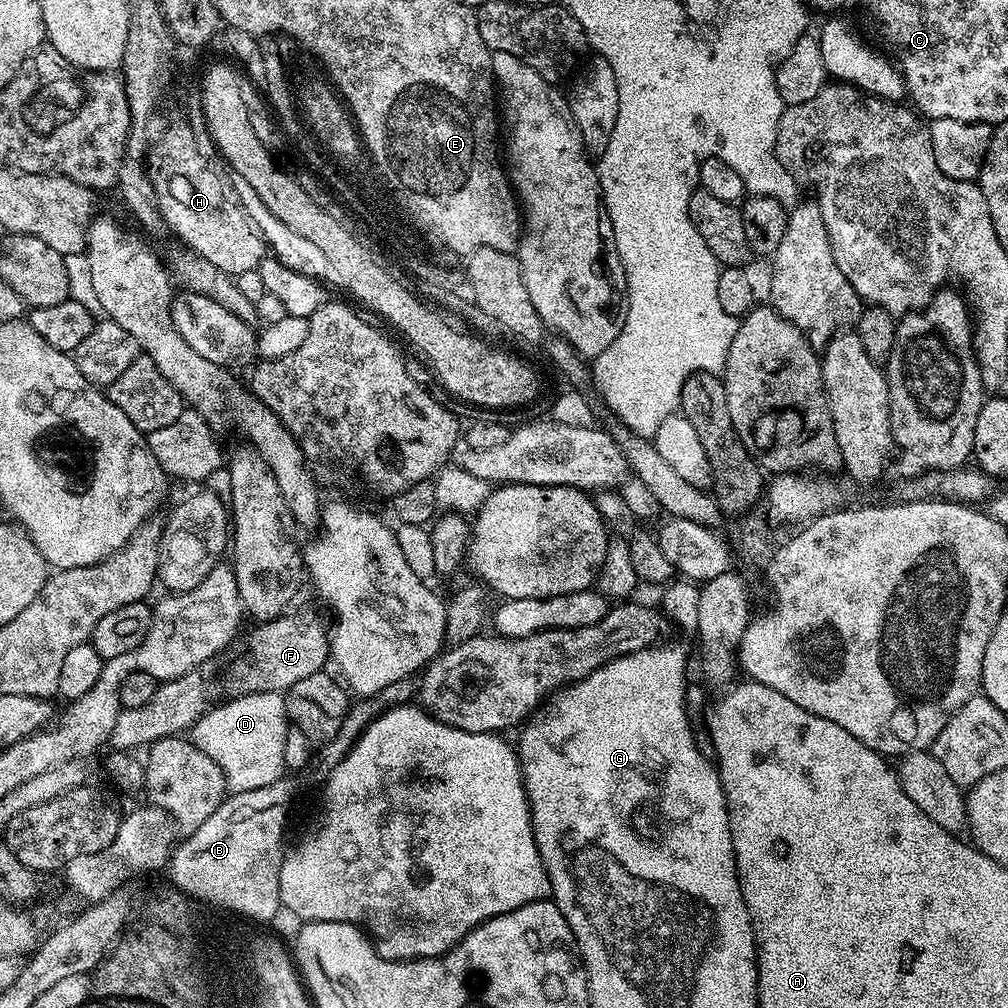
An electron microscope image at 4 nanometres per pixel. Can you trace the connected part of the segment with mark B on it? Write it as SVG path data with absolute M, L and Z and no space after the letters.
M283 776L272 782L269 787L258 790L235 792L225 798L198 826L198 830L187 833L173 847L168 859L166 874L171 887L186 890L186 894L193 901L205 900L216 908L225 908L228 912L240 914L260 922L272 919L282 905L280 902L281 864L284 861L286 843L284 832L292 802L298 792L297 780L292 776Z

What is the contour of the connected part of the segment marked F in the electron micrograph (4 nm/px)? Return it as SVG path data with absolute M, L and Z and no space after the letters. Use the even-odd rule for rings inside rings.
M304 608L295 615L287 612L273 620L261 623L250 636L248 658L238 658L231 664L226 678L226 693L239 698L251 693L285 693L295 682L323 671L331 655L331 641L323 620L310 609Z

